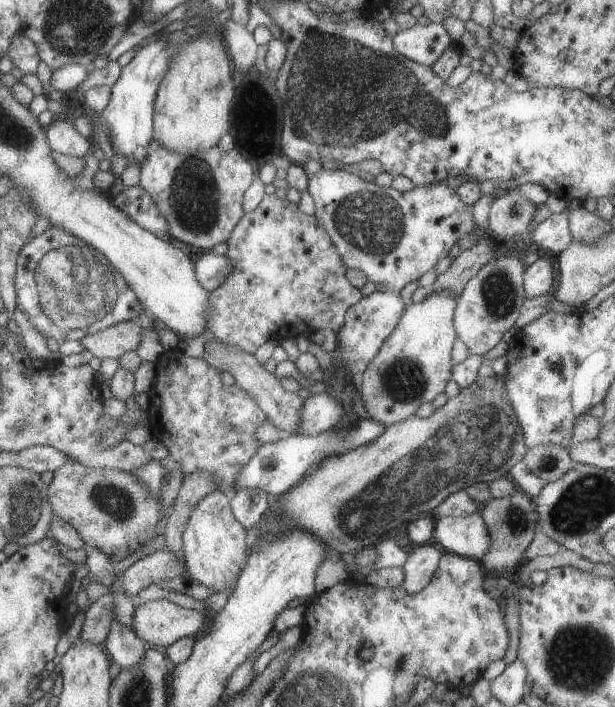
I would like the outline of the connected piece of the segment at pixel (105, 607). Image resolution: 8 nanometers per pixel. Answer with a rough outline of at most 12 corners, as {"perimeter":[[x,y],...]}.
{"perimeter":[[111,591],[84,614],[79,640],[103,648],[115,618]]}

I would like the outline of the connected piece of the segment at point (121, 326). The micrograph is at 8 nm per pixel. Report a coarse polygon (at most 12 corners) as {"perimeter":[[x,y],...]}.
{"perimeter":[[118,322],[80,338],[97,358],[117,360],[141,338],[137,322]]}

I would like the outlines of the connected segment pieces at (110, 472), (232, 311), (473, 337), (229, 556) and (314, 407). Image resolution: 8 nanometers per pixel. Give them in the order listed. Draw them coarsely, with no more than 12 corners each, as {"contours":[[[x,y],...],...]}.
{"contours":[[[68,459],[52,514],[105,556],[155,538],[160,498],[129,471]],[[264,194],[226,240],[208,334],[252,354],[363,296],[314,214]],[[490,258],[456,297],[453,328],[469,355],[517,320],[525,267]],[[227,496],[193,507],[181,546],[187,574],[214,593],[235,586],[249,532]],[[325,391],[309,395],[299,410],[296,434],[333,429],[343,406]]]}

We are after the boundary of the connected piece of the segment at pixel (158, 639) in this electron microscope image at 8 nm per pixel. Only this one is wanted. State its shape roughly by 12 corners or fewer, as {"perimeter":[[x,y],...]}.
{"perimeter":[[166,600],[134,608],[132,630],[164,650],[195,636],[207,613]]}

